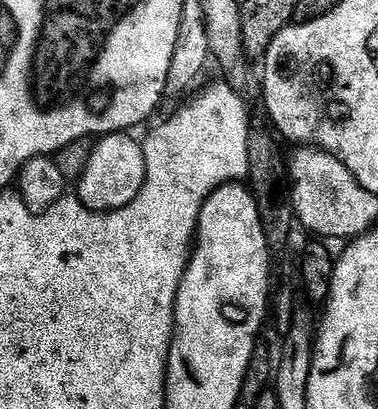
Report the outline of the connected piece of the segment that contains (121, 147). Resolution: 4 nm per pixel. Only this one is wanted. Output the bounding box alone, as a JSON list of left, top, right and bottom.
[78,132,146,213]

